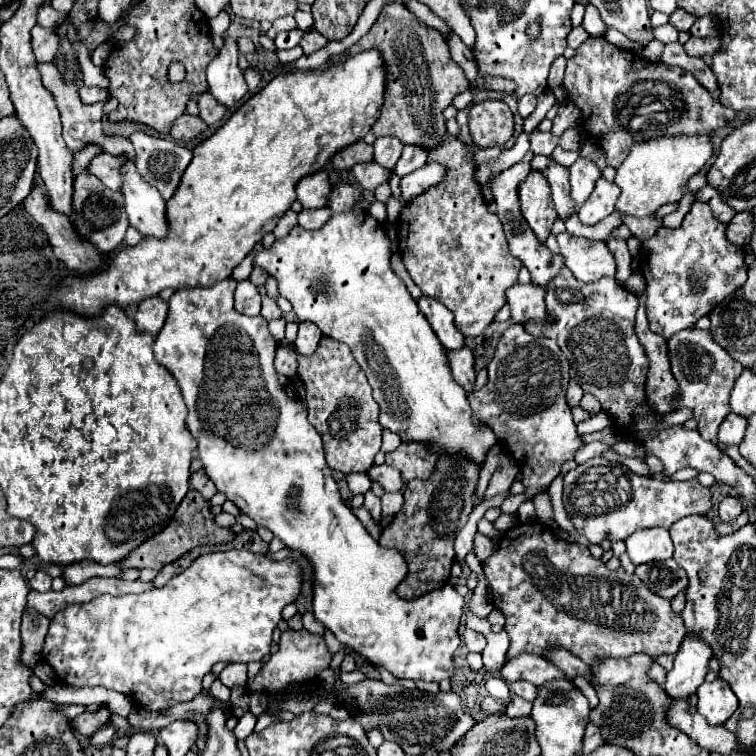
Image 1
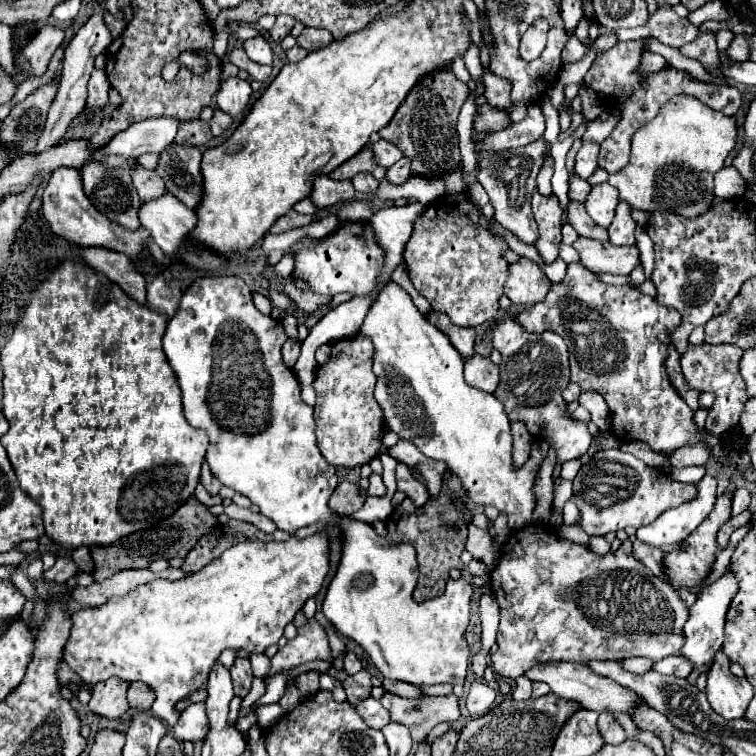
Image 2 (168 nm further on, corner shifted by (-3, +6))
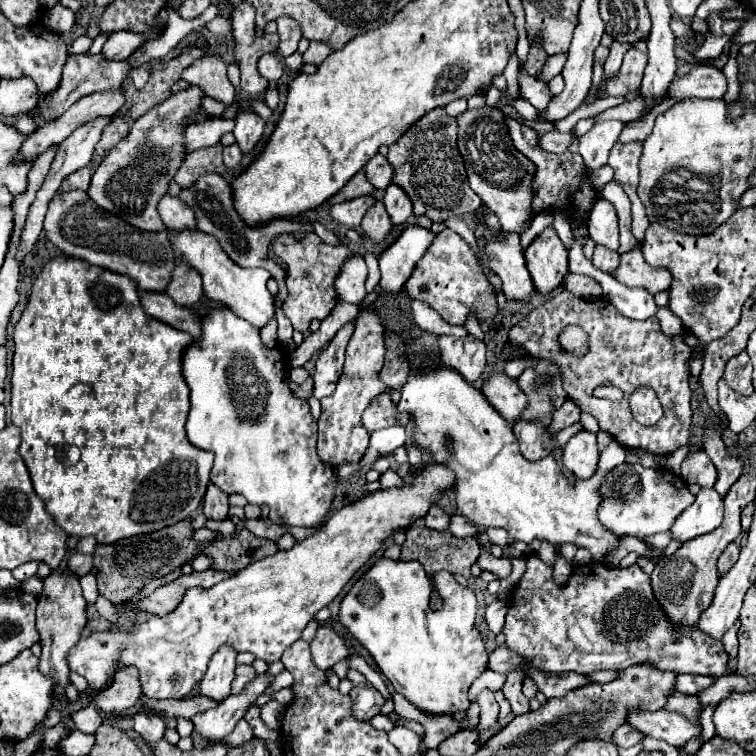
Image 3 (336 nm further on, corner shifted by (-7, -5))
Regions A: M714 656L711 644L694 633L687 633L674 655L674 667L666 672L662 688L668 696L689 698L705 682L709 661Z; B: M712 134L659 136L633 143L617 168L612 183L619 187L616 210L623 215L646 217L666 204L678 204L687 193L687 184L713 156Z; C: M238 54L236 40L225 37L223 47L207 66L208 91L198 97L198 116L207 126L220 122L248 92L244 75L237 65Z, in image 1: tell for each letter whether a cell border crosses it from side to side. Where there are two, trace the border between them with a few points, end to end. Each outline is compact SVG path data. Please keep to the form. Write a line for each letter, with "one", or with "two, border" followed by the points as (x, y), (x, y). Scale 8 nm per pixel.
A: one
B: one
C: two, border (208, 90), (217, 101), (227, 110)

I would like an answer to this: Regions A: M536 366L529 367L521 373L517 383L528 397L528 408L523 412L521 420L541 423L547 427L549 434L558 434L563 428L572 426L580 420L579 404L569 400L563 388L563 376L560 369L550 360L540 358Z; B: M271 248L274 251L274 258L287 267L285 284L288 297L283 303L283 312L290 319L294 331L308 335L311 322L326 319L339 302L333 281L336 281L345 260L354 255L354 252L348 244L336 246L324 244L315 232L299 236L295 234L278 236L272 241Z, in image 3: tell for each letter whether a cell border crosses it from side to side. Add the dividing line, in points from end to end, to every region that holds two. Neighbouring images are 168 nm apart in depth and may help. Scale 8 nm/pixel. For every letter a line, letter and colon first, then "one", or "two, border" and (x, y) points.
A: two, border (567, 398), (553, 412), (547, 426)
B: one

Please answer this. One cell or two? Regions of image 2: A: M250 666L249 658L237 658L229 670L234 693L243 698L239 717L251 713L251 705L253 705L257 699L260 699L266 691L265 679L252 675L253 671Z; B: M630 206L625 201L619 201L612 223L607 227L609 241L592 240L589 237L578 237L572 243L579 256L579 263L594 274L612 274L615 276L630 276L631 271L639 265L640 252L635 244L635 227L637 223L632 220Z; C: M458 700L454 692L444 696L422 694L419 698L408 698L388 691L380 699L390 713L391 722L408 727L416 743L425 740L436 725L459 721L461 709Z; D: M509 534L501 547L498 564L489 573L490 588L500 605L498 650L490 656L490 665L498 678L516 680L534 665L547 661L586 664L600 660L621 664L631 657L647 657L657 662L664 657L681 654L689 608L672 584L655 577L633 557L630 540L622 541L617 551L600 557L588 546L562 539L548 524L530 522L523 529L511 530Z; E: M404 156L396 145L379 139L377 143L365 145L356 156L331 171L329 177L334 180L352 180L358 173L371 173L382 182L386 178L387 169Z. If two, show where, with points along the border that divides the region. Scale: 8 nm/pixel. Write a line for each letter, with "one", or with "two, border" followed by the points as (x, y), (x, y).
A: two, border (254, 676), (251, 679), (251, 685), (247, 694), (242, 697)
B: two, border (608, 242), (616, 245), (634, 244)
C: one
D: one
E: two, border (371, 144), (374, 160), (386, 169)

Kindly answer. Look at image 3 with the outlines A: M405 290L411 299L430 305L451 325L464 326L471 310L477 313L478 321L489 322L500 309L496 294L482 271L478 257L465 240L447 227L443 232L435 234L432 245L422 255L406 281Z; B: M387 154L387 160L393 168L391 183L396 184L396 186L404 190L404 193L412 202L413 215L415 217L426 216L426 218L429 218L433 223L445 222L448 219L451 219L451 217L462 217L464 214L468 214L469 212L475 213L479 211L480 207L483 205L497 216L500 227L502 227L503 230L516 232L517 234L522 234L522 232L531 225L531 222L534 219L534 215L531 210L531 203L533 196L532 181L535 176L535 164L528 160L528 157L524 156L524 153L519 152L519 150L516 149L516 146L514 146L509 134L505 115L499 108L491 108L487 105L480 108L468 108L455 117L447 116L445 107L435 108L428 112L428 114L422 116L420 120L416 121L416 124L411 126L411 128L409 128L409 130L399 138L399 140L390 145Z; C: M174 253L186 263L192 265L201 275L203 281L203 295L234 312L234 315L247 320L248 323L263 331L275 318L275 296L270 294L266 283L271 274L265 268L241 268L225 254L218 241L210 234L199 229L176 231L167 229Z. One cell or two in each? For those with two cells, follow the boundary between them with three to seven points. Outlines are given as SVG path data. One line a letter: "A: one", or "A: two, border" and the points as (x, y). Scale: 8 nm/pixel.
A: one
B: two, border (455, 117), (457, 150), (465, 167), (466, 179), (469, 187), (483, 204)
C: one

